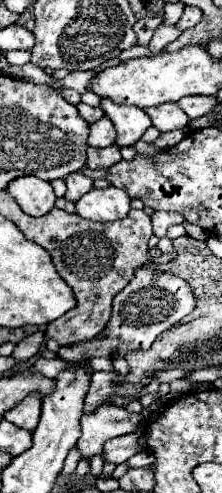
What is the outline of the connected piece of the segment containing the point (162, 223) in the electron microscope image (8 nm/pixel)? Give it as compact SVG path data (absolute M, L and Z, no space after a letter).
M153 212L151 222L153 222L153 234L161 238L161 236L165 236L165 232L167 232L169 226L181 224L183 216L177 214L177 212Z

